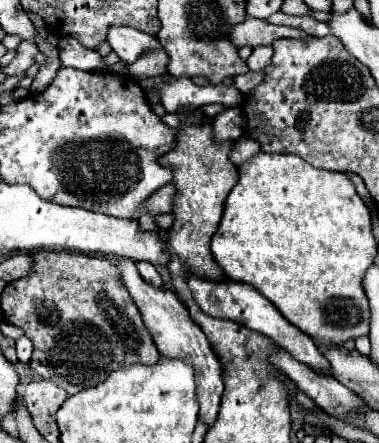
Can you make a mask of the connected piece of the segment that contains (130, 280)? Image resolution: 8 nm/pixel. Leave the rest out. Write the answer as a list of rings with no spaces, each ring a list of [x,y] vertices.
[[[120,259],[116,263],[118,271],[120,271],[120,279],[126,287],[126,291],[132,295],[132,301],[136,301],[136,307],[142,315],[144,327],[148,329],[150,337],[154,339],[160,355],[168,357],[168,359],[182,359],[186,363],[190,363],[192,367],[196,367],[196,403],[200,407],[198,411],[198,419],[206,425],[212,427],[218,415],[218,407],[220,407],[220,399],[222,399],[222,391],[224,391],[224,381],[222,381],[222,365],[218,361],[218,357],[214,355],[208,337],[204,335],[204,331],[190,319],[188,309],[184,307],[184,303],[176,297],[174,291],[164,289],[164,287],[152,287],[150,283],[146,283],[134,261],[130,259]]]

